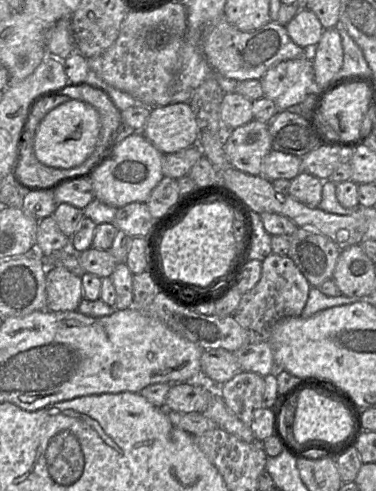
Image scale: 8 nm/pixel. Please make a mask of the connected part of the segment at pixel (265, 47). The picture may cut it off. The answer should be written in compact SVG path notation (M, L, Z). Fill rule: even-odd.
M225 16L219 21L210 22L202 36L204 56L218 75L236 81L261 79L267 70L284 60L309 57L311 50L305 50L289 37L286 27L277 21L269 21L253 31L241 31L231 25Z

